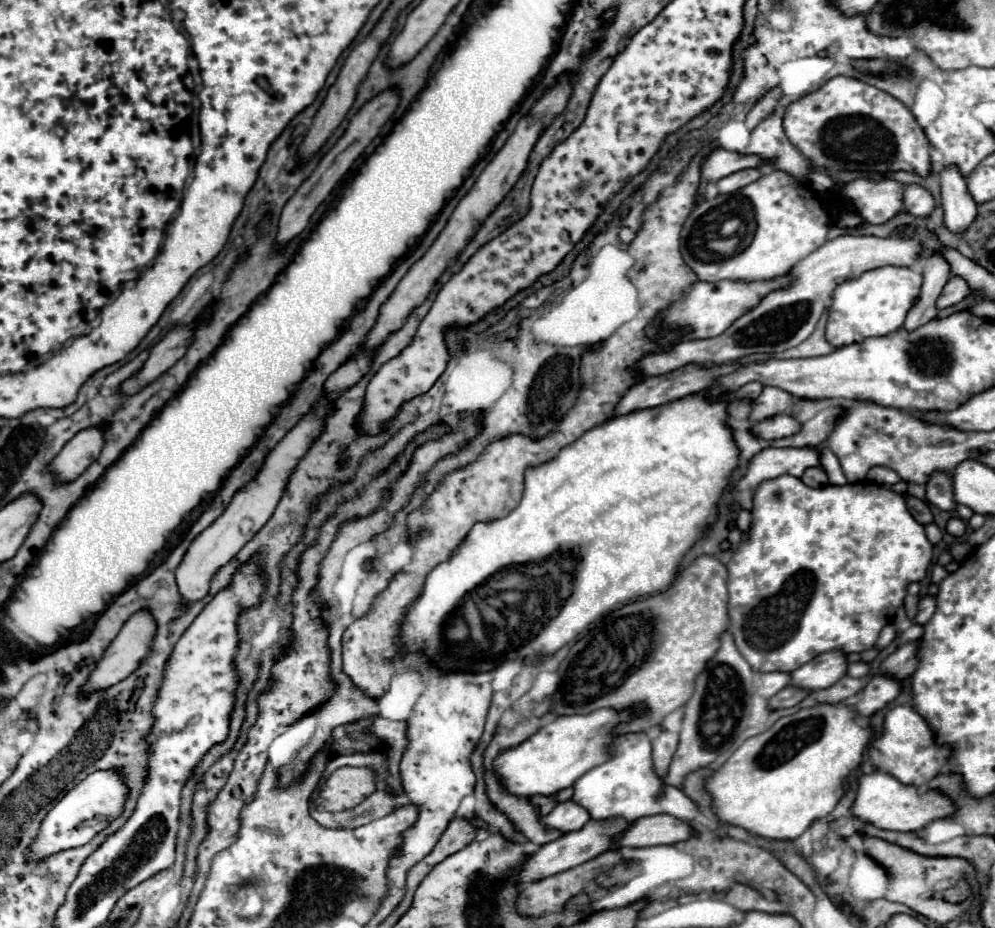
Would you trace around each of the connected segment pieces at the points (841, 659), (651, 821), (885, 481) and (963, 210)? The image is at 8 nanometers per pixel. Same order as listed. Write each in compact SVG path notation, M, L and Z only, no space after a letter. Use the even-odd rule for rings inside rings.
M826 651L814 657L806 667L792 671L792 685L806 691L818 691L840 681L848 671L848 657L844 651Z
M650 815L634 821L616 847L650 847L680 843L696 835L688 821L674 819L672 815Z
M872 467L866 475L866 479L870 479L872 483L878 483L878 485L894 485L900 481L898 473L890 471L888 467Z
M956 167L942 169L942 203L944 203L944 225L952 233L964 231L976 217L976 203L966 187L964 177Z

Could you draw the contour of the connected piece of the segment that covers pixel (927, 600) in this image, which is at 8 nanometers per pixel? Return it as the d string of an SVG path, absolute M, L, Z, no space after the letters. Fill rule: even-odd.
M926 595L924 599L920 599L920 605L918 605L918 615L916 615L914 623L920 623L920 625L928 623L928 621L932 619L934 611L936 611L936 597Z

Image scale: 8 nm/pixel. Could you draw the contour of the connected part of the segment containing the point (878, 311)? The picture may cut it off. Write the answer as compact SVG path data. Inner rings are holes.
M880 267L866 271L858 279L836 287L828 315L826 339L834 347L860 343L868 337L882 337L902 327L906 313L916 303L922 287L922 275L908 267Z

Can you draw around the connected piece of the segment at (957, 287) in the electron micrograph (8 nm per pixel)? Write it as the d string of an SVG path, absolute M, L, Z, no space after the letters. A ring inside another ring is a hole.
M954 275L954 277L946 283L942 295L938 297L938 309L944 309L944 307L950 307L950 305L960 303L968 293L970 293L968 281L966 281L964 277Z

